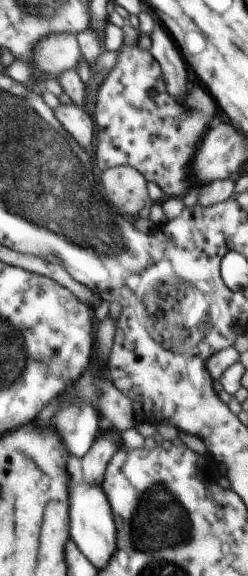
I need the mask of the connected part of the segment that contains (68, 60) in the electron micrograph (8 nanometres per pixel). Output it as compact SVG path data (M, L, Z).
M58 32L42 38L34 46L32 62L38 70L50 72L57 76L66 70L76 70L78 63L82 60L75 36L68 32Z

